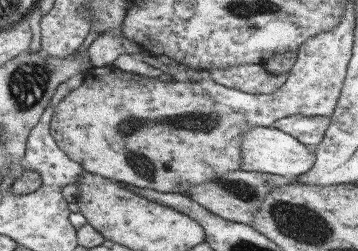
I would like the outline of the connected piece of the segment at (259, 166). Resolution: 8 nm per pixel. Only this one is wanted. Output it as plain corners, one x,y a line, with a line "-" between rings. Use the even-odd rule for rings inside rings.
250,127
242,139
240,139
240,171
256,171
256,173
268,173
268,175
278,175
278,177
286,177
286,179
296,179
300,175
306,175
308,171
312,171
314,163
316,163
316,155
310,155
304,145
294,139
292,135
272,129
272,127

